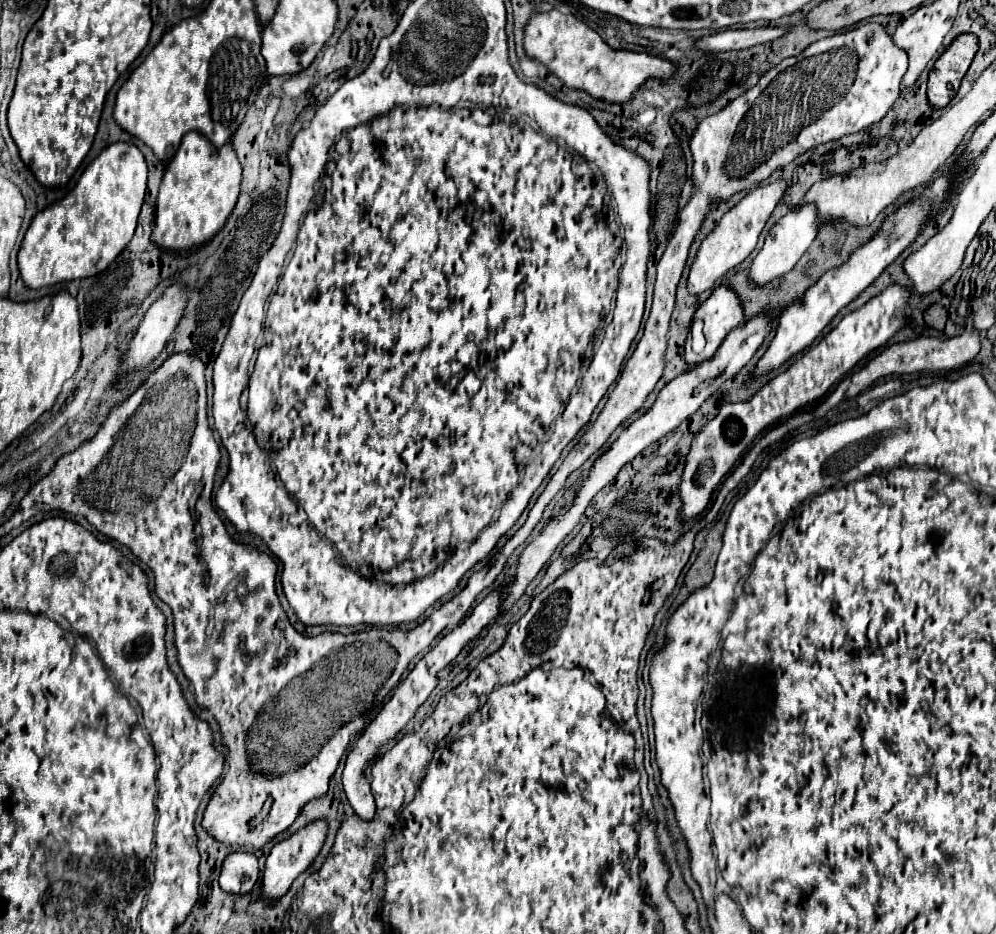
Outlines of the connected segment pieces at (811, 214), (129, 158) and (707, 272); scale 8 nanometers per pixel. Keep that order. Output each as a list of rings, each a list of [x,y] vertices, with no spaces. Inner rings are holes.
[[[805,203],[805,205],[797,205],[793,207],[787,215],[783,215],[769,231],[769,235],[765,237],[765,245],[763,249],[757,253],[757,257],[753,259],[751,265],[751,283],[757,287],[763,287],[765,283],[773,281],[775,277],[785,275],[787,271],[791,271],[795,267],[795,263],[801,259],[801,255],[811,247],[813,239],[817,237],[817,229],[821,227],[821,217],[817,211],[817,205],[813,203]]]
[[[129,143],[107,145],[67,197],[33,217],[17,255],[23,283],[39,289],[101,273],[131,241],[145,187],[147,165],[143,153]]]
[[[775,181],[771,185],[757,187],[749,195],[745,195],[731,211],[727,211],[723,215],[719,225],[711,231],[711,235],[701,243],[701,247],[697,251],[697,257],[695,257],[691,273],[689,273],[689,293],[701,295],[703,291],[711,289],[717,279],[721,279],[725,273],[729,273],[735,265],[739,265],[743,259],[747,259],[751,255],[767,219],[771,217],[773,209],[785,195],[785,189],[787,189],[785,181]]]

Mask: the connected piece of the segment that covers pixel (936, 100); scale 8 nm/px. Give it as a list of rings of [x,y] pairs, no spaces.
[[[973,33],[959,35],[949,49],[937,59],[929,73],[929,103],[935,109],[945,107],[957,93],[973,57],[977,53],[977,37]]]

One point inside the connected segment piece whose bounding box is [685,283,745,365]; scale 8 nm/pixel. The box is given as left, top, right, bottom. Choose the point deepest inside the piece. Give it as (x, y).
(723, 311)

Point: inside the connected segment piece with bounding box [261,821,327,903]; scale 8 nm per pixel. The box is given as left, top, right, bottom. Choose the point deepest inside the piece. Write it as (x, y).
(289, 859)

